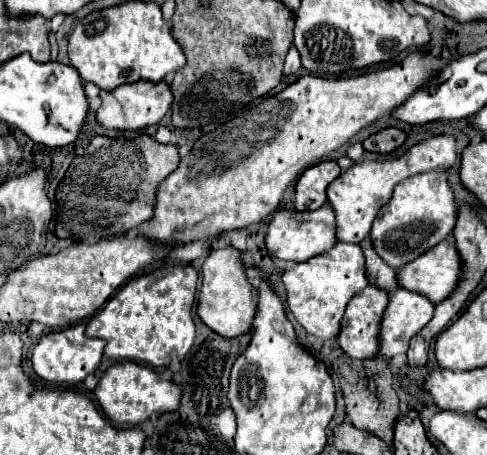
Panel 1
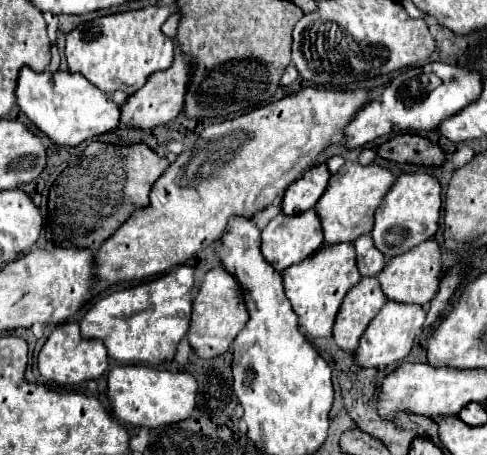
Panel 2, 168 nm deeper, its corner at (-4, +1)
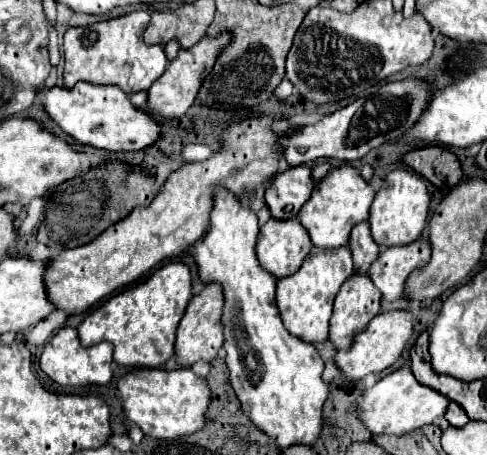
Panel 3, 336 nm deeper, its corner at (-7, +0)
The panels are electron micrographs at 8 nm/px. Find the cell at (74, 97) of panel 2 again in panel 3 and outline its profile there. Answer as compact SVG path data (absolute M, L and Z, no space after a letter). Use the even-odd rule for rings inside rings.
M79 81L73 89L67 87L43 87L37 89L47 115L73 139L83 145L107 149L107 151L137 151L153 145L159 137L161 127L151 119L149 113L131 105L129 97L119 87L103 87L87 81Z

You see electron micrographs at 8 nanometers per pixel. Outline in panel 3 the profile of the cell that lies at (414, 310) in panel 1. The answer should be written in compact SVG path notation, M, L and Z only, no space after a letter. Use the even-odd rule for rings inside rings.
M395 309L395 311L379 313L369 323L369 327L355 337L355 341L349 349L337 351L335 361L337 361L337 367L341 369L343 381L345 383L357 383L367 373L381 373L389 367L393 367L399 361L401 353L405 351L411 335L413 335L413 313L411 311Z

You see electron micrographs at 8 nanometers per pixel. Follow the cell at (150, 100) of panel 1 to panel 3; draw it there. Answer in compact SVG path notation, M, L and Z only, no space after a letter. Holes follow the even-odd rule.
M223 33L221 37L217 39L207 39L203 37L195 47L191 49L181 49L177 53L177 57L173 61L169 61L167 65L167 71L163 73L163 79L157 79L151 89L149 89L149 97L147 97L147 111L151 115L159 115L163 119L179 119L187 113L187 109L193 105L195 101L195 95L205 79L205 75L213 69L215 65L215 59L221 51L221 47L225 47L227 43L231 41L231 35L229 33Z

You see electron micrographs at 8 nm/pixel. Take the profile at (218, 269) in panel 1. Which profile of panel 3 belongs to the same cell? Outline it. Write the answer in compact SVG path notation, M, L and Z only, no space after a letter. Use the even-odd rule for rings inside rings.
M209 283L209 285L205 285L205 289L199 295L195 295L189 301L187 311L179 323L175 355L177 355L177 363L181 367L191 367L199 359L213 361L217 357L219 349L223 347L221 315L223 315L223 287L219 287L219 283Z

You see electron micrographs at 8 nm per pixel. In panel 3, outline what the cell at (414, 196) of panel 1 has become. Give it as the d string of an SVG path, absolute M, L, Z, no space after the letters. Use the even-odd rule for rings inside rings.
M397 169L391 171L381 189L375 195L375 201L371 205L371 215L369 215L369 225L371 225L371 233L375 243L381 249L387 247L397 247L397 245L407 245L415 239L421 237L423 229L427 227L427 217L429 217L429 191L425 181L421 179L421 175L417 175L415 171L407 171L407 169Z

